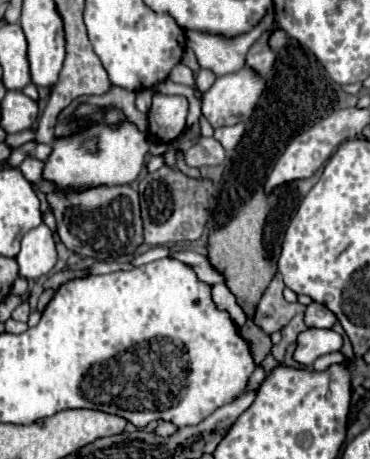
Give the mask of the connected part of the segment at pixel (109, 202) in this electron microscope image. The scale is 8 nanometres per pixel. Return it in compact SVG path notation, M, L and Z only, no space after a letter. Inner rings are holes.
M26 158L20 164L22 174L26 180L36 182L40 190L46 194L52 212L56 216L58 236L64 246L84 258L96 258L104 262L112 262L118 258L132 260L138 248L144 244L144 224L140 216L140 200L138 192L130 186L98 186L94 190L84 192L56 192L54 186L42 182L42 162L34 158Z

